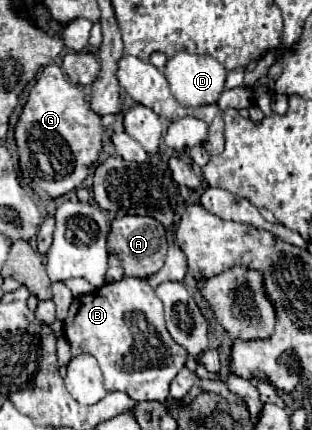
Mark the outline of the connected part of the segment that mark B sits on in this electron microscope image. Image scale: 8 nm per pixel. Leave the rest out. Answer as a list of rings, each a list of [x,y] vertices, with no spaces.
[[[123,277],[121,281],[103,285],[97,293],[89,293],[89,295],[85,295],[83,299],[77,297],[77,299],[71,303],[69,315],[67,315],[67,319],[65,319],[65,337],[67,337],[69,343],[71,343],[73,355],[91,353],[91,355],[99,361],[99,367],[103,369],[103,379],[105,379],[105,389],[107,389],[107,391],[123,391],[123,393],[127,393],[129,397],[133,397],[135,401],[161,401],[161,403],[163,403],[163,401],[169,397],[169,385],[171,385],[171,381],[175,379],[175,375],[179,373],[179,369],[185,365],[185,359],[187,359],[187,351],[185,351],[179,343],[173,341],[173,337],[169,335],[169,331],[167,331],[167,327],[165,327],[163,303],[157,299],[153,287],[149,287],[145,281],[141,281],[141,279],[137,279],[137,277]]]

